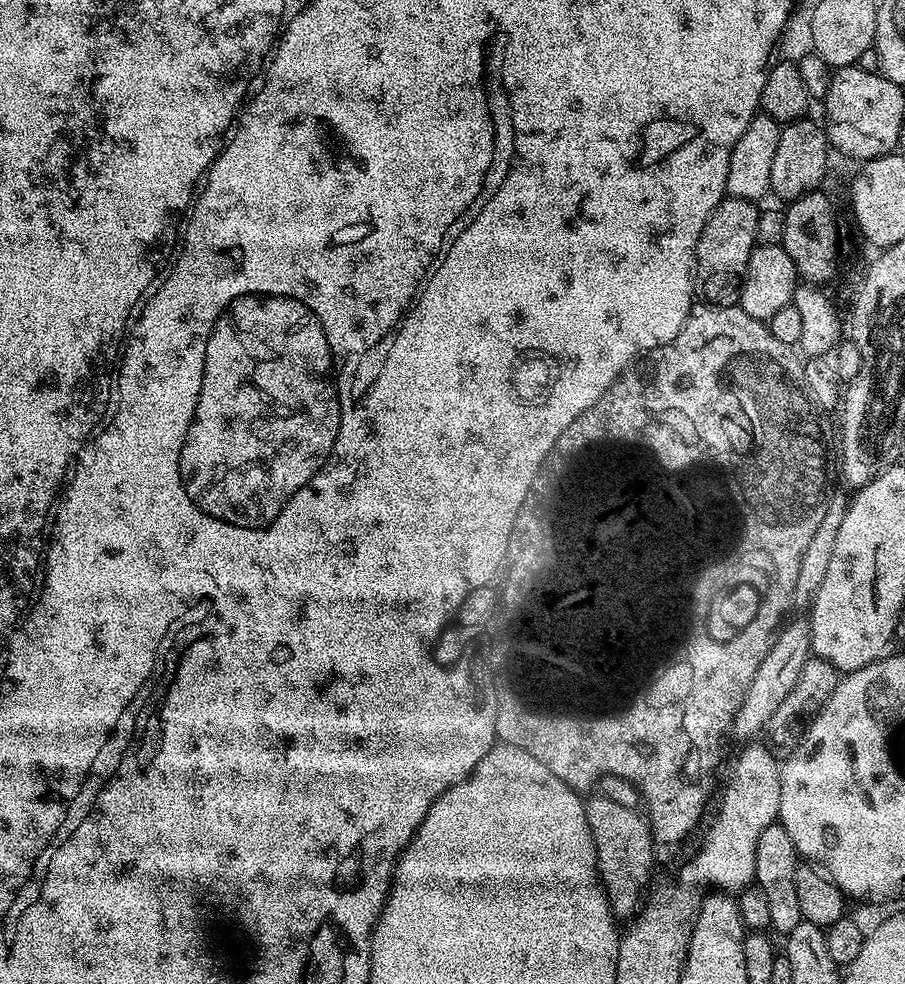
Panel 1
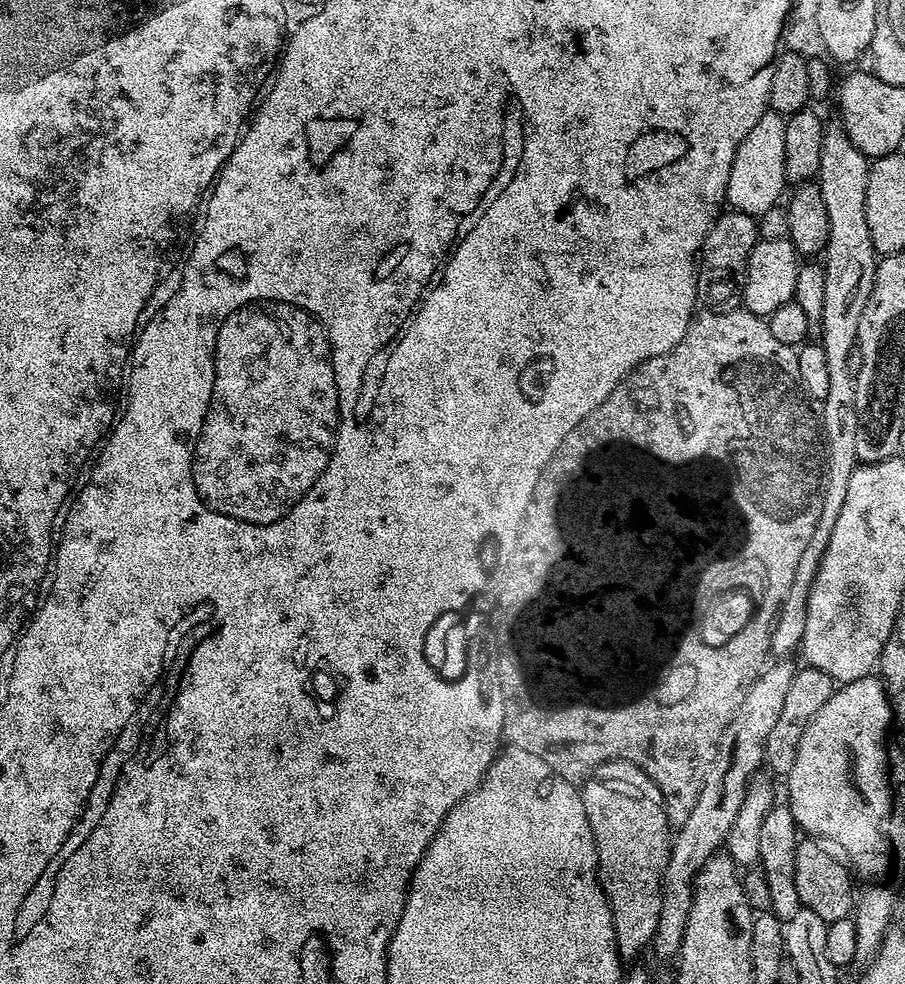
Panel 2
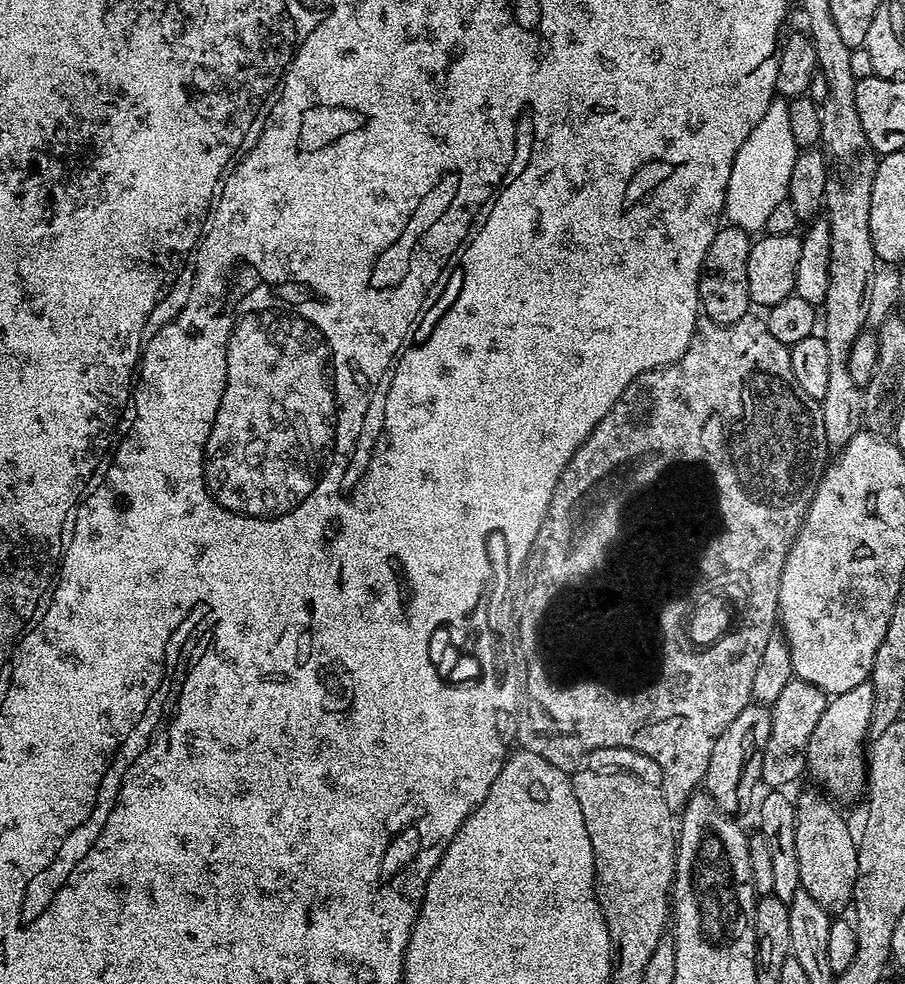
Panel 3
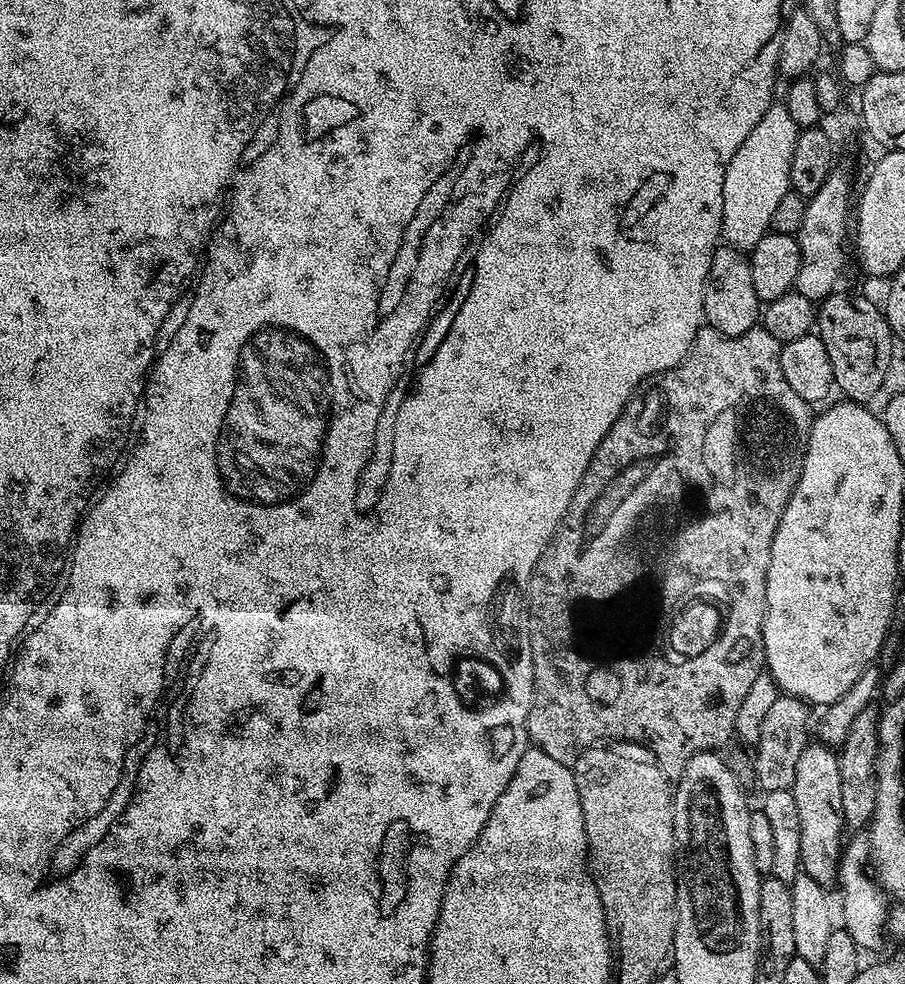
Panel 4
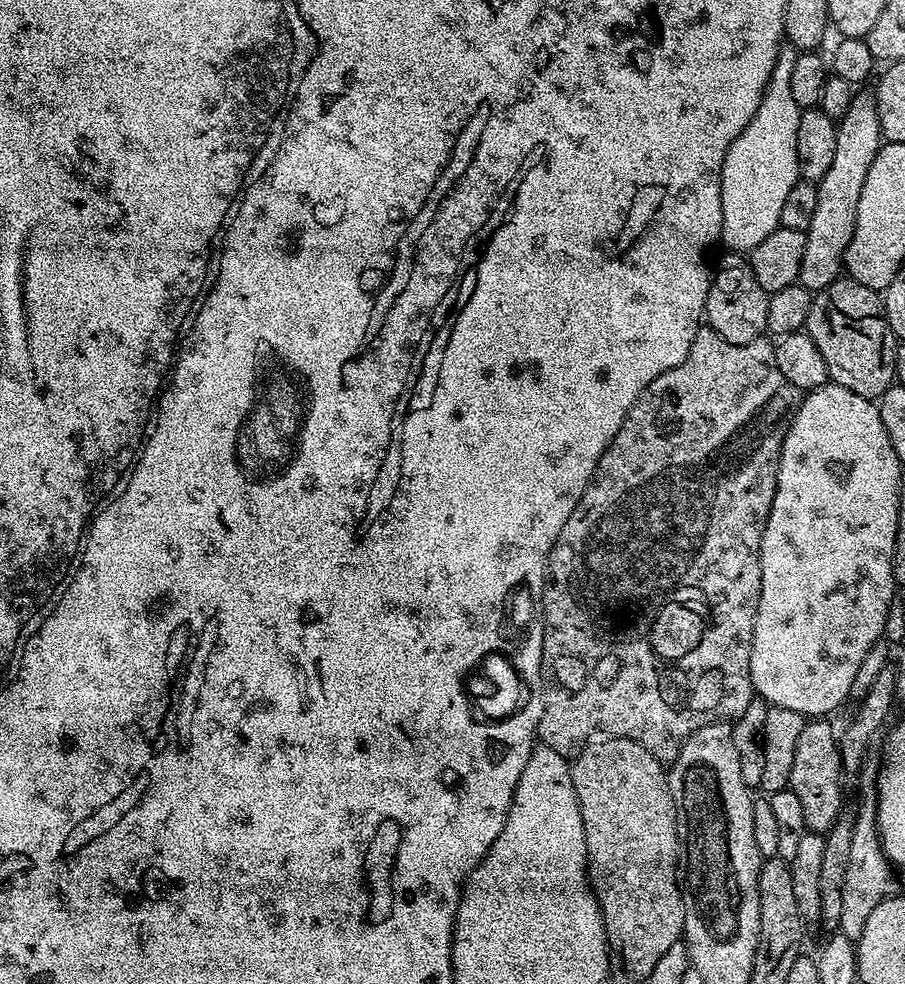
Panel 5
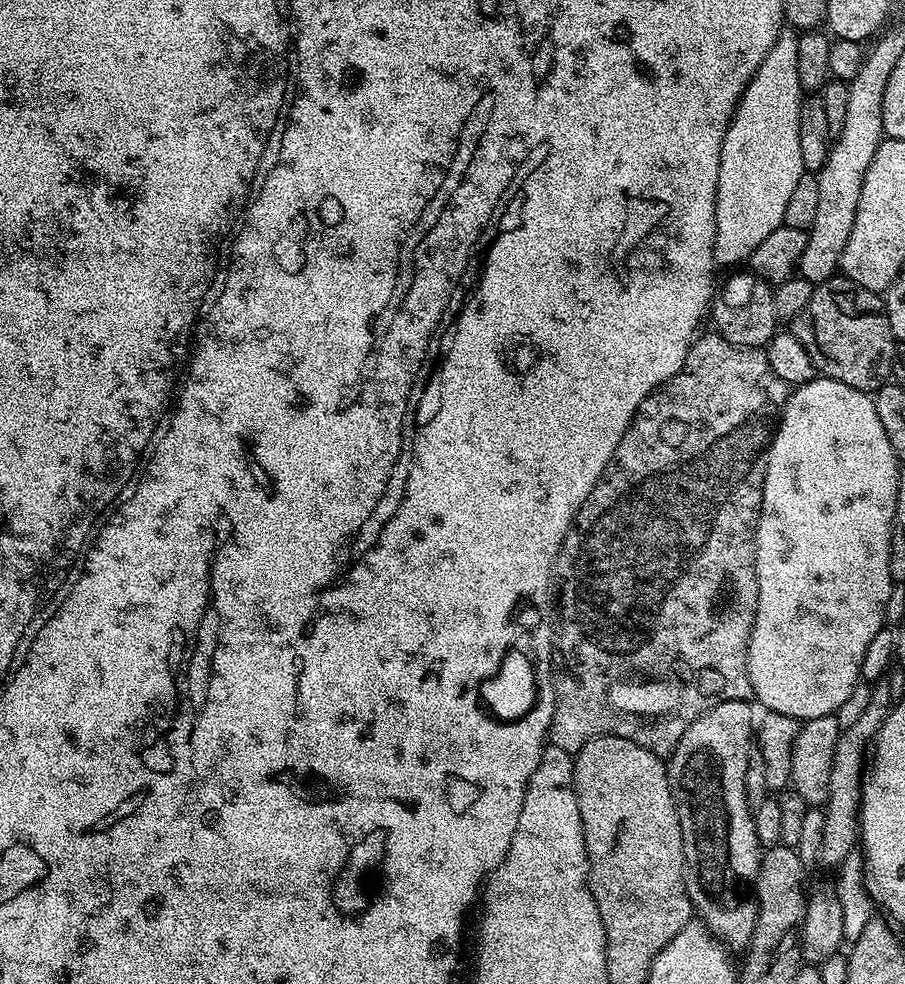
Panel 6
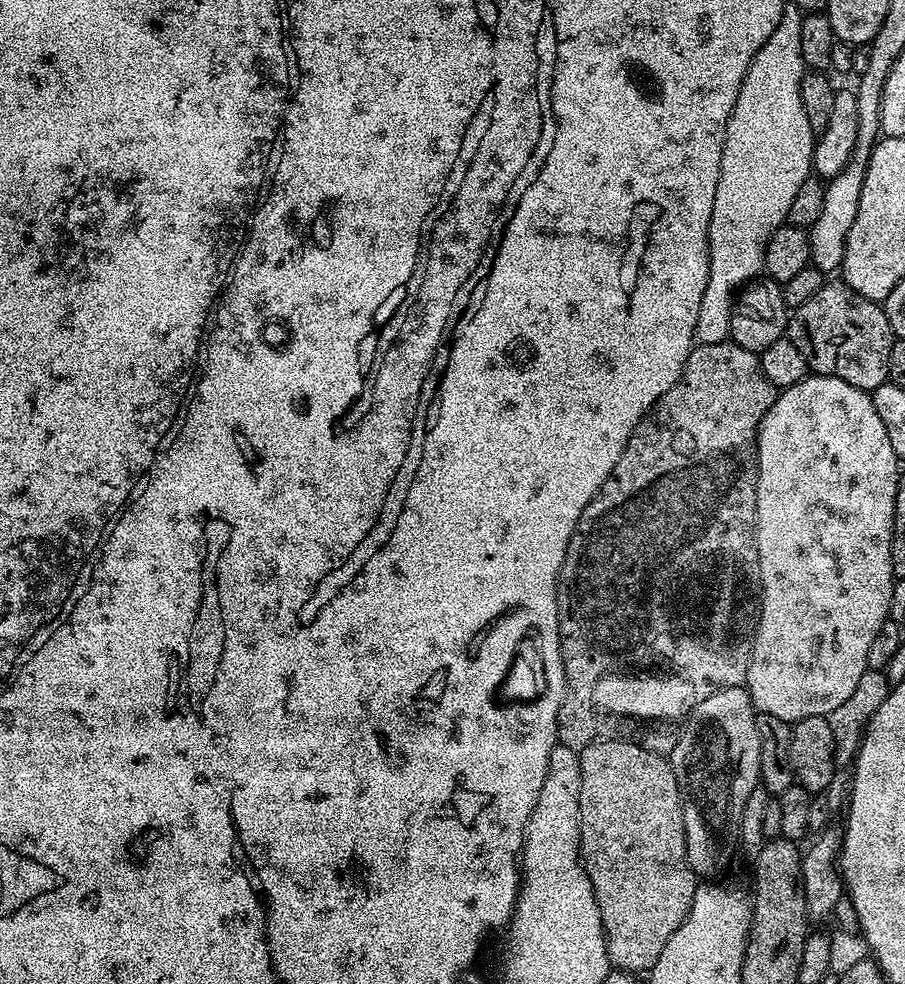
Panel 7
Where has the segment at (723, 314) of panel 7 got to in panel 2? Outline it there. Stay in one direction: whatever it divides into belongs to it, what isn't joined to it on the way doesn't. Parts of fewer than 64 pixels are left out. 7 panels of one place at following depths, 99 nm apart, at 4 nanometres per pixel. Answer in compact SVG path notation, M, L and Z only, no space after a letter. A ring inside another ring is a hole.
M765 110L762 118L758 118L757 124L750 130L750 134L746 134L746 138L740 140L738 154L732 156L726 200L735 211L758 218L766 214L766 210L775 208L781 203L785 195L784 187L786 187L786 119L778 112Z

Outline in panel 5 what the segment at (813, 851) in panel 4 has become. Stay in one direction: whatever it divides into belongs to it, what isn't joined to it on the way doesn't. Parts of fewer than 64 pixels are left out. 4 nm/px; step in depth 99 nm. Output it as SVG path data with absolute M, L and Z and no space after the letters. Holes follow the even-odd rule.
M816 718L805 723L798 738L798 750L794 750L794 766L790 766L788 787L798 794L798 803L802 805L802 818L809 832L827 833L832 824L842 816L840 811L840 745L837 733L832 733L829 721Z

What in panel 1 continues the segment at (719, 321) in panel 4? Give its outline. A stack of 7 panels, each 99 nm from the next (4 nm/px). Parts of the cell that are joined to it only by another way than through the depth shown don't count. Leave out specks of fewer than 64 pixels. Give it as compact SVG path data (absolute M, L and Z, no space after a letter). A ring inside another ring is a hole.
M738 196L721 199L710 218L703 221L699 236L694 240L694 284L705 301L709 304L735 305L738 300L738 281L743 277L744 269L750 262L752 249L757 247L756 231L761 209L753 201Z

